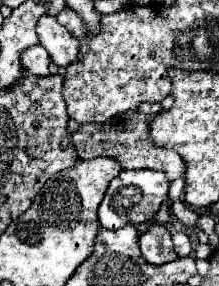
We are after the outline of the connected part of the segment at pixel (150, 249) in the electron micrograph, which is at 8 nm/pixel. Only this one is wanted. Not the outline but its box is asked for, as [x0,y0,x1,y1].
[139,219,177,265]

